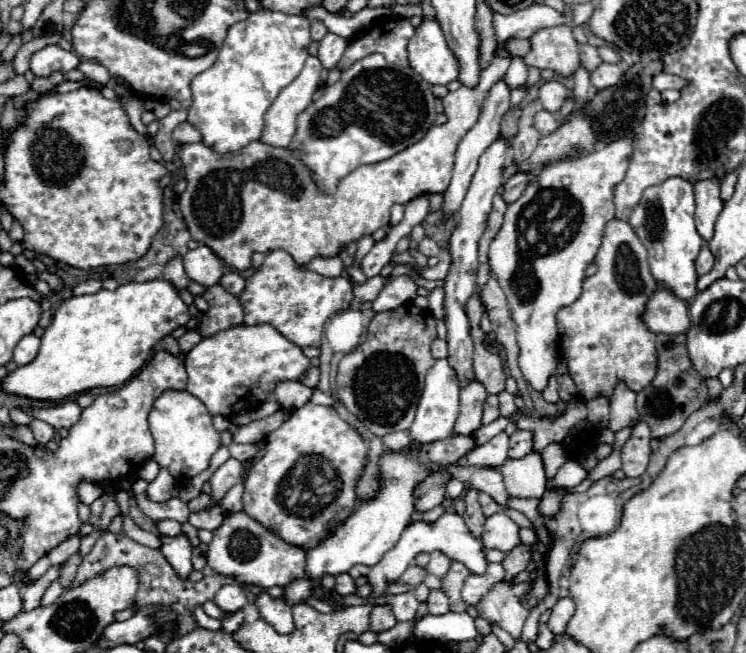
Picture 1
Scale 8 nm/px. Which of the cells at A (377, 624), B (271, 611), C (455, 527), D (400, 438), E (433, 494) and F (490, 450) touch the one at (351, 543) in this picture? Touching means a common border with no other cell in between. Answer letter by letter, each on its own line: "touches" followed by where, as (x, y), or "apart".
A: apart
B: touches (286, 601)
C: touches (392, 547)
D: touches (401, 448)
E: touches (421, 482)
F: touches (469, 452)

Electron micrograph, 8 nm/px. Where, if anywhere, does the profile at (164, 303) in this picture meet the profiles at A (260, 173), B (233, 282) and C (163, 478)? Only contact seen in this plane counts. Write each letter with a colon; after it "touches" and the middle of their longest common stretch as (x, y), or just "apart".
A: apart
B: apart
C: apart

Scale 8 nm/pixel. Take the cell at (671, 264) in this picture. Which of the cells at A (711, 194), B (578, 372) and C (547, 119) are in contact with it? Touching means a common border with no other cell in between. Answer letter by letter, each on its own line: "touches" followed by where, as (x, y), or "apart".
A: touches (694, 217)
B: touches (645, 249)
C: apart

